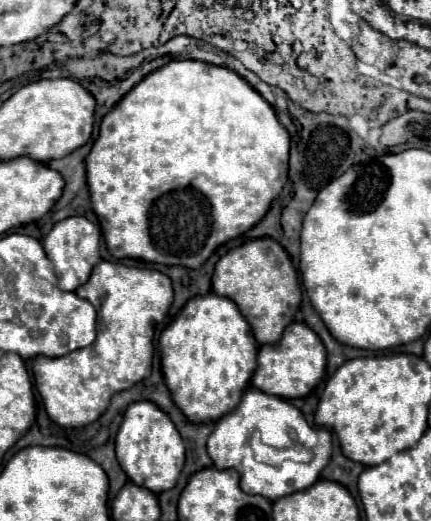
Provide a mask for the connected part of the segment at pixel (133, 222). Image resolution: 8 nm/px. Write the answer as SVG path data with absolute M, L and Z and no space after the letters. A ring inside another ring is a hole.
M172 61L164 65L162 69L152 71L102 119L100 135L94 141L90 155L86 157L90 201L100 221L110 255L114 255L116 259L132 257L132 259L142 259L148 263L182 265L182 267L198 269L214 253L216 247L246 233L266 215L266 211L270 209L270 203L280 195L282 187L288 181L288 153L290 153L288 131L284 131L284 127L280 125L272 105L232 69L210 65L204 61Z

